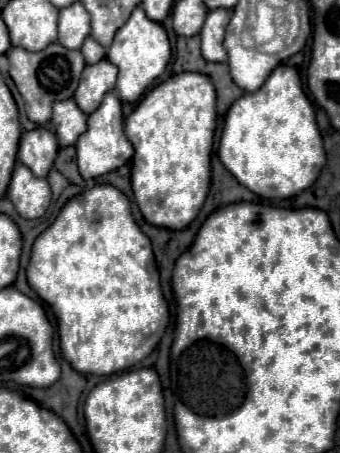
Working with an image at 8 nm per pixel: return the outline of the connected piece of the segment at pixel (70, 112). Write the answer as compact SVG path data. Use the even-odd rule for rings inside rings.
M65 99L61 103L53 105L53 119L51 119L57 141L61 147L73 145L81 133L85 133L87 127L87 115L73 103L73 99Z

